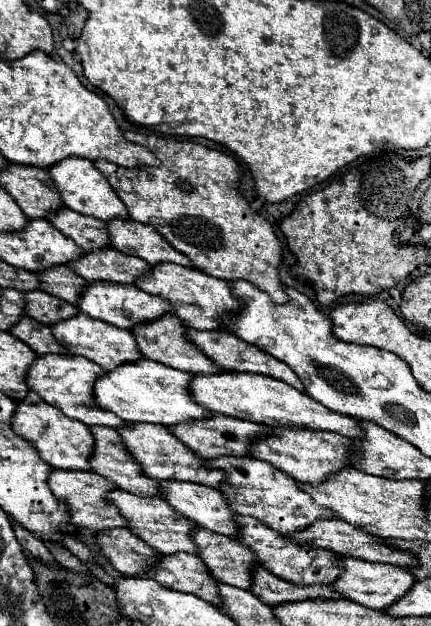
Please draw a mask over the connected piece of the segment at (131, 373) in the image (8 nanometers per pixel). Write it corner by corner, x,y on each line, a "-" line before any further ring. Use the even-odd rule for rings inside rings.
141,359
131,365
121,365
115,371
107,373
105,377
99,377
99,381
95,383
95,399
101,405
101,409
115,413
129,423
155,423
171,427
185,421
213,417
213,411
195,403
189,391
191,379
193,379
191,373
167,367
157,361

